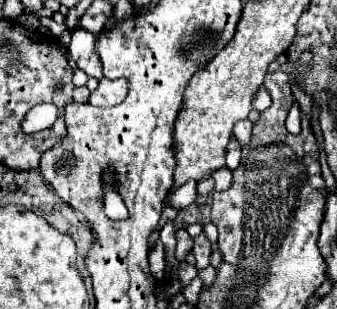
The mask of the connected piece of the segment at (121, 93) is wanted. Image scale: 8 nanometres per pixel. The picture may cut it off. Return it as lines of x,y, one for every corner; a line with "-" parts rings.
101,79
99,87
91,93
88,102
91,105
101,105
101,107
113,107
119,105
127,97
127,81
123,79

